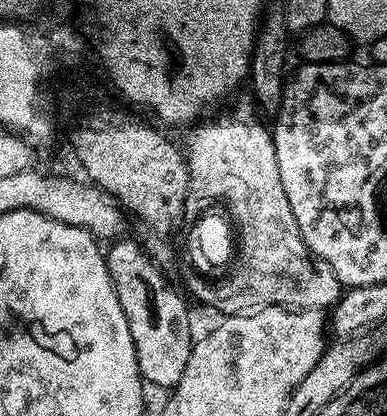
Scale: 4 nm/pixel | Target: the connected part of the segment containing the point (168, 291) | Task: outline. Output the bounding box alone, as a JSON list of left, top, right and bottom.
[107,241,194,388]

